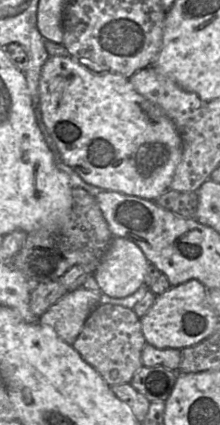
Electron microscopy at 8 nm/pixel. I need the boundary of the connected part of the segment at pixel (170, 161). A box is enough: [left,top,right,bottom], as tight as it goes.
[39,56,182,201]

